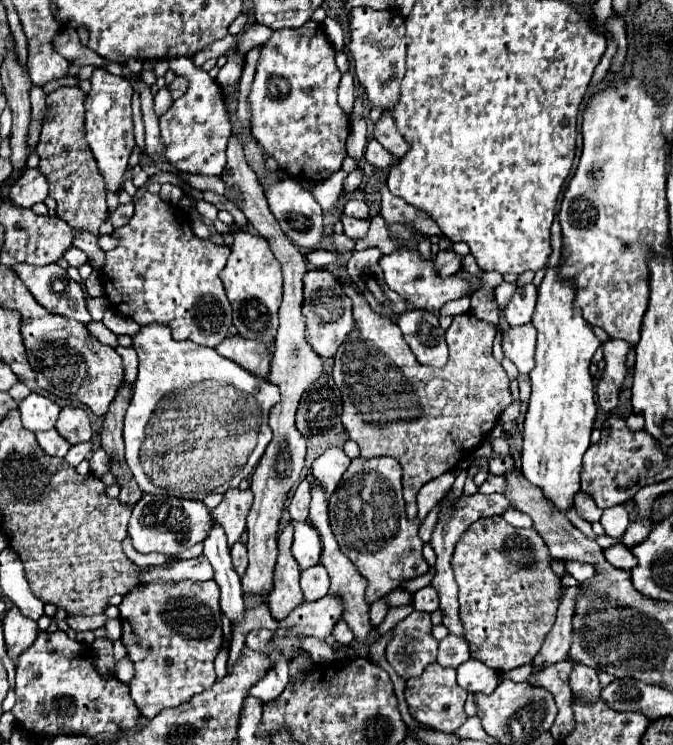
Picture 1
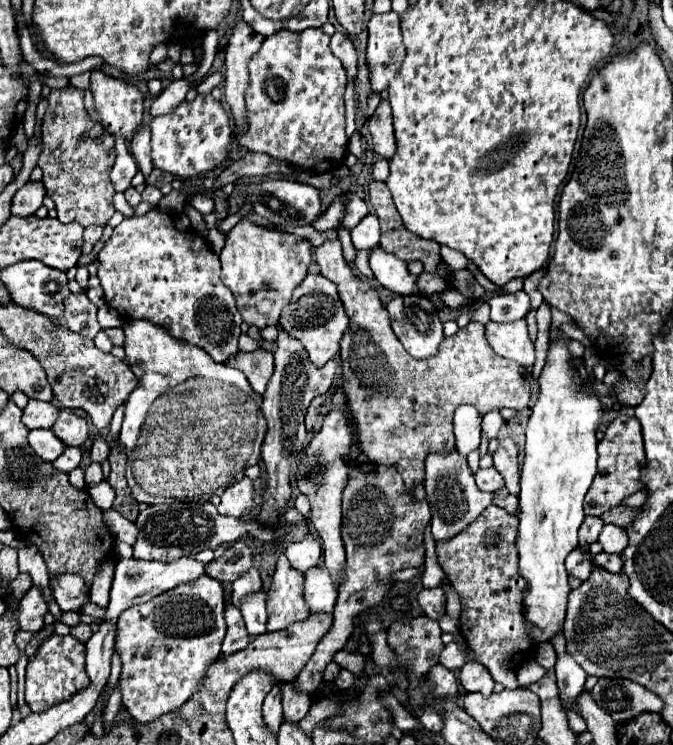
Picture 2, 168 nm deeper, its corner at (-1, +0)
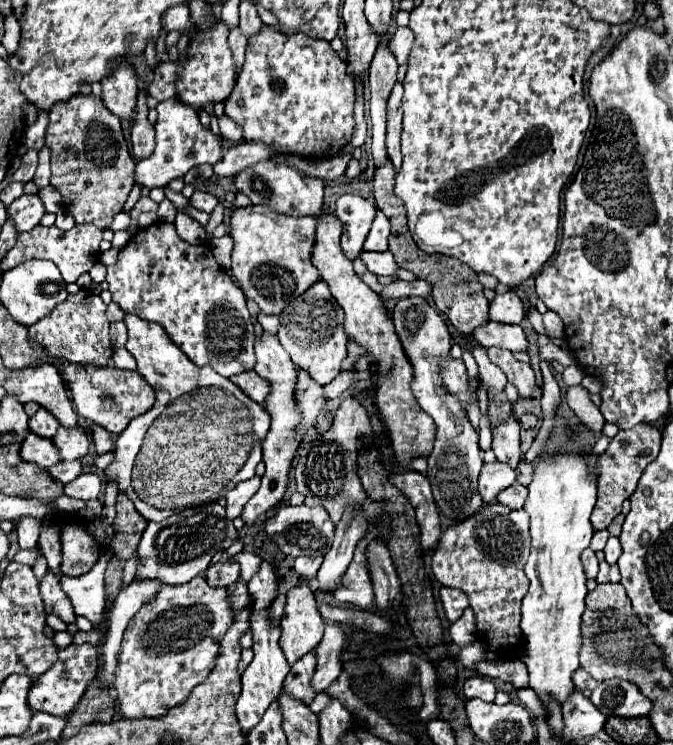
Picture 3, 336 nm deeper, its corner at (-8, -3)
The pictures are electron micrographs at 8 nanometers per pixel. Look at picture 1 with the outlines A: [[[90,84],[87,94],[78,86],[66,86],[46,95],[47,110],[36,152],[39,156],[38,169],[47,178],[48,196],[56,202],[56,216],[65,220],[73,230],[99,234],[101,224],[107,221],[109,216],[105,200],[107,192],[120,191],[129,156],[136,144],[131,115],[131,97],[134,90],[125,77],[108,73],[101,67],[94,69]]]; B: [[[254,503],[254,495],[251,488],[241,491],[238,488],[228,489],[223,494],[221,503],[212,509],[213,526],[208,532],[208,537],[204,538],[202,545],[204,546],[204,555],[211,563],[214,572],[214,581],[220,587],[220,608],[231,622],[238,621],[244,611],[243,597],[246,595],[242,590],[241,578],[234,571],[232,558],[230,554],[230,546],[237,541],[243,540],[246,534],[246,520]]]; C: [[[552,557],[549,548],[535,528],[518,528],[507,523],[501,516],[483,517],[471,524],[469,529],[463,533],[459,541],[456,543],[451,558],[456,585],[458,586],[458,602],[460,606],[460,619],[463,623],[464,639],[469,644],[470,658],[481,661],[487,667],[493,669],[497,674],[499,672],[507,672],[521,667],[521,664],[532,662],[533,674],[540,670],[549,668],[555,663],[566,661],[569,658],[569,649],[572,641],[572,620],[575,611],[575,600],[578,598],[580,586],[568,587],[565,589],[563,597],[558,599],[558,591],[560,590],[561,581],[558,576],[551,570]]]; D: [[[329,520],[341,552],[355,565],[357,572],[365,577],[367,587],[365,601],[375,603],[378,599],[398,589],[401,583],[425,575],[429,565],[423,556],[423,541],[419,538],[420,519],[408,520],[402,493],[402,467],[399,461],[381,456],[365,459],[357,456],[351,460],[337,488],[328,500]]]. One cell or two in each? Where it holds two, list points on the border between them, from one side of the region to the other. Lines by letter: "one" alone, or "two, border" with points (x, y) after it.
A: two, border (86, 94), (84, 99), (85, 138), (97, 168), (103, 177), (104, 187), (108, 191)
B: two, border (213, 522), (216, 521), (222, 526), (224, 535), (230, 545)
C: two, border (559, 599), (554, 622), (532, 661)
D: one

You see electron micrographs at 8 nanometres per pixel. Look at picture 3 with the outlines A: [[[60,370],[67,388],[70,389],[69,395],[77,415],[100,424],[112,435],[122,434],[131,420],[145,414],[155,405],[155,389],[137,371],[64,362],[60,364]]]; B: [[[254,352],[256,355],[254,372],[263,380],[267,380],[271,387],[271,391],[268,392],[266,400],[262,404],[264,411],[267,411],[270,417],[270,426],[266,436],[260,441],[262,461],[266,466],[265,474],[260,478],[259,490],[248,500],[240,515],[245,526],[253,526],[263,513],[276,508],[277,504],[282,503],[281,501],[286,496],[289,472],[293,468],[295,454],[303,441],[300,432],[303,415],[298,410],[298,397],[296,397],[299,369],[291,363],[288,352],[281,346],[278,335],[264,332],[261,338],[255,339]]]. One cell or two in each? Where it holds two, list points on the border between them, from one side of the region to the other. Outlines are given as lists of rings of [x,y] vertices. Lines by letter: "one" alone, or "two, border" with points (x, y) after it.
A: one
B: one

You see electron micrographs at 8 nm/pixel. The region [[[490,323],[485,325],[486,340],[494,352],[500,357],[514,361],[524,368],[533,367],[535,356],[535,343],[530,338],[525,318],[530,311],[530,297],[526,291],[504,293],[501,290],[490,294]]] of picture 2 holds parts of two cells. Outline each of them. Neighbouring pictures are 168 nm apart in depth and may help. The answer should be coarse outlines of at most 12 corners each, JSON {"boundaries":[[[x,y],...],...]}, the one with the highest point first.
{"boundaries":[[[526,291],[490,294],[490,320],[525,320],[530,311]],[[527,322],[485,325],[500,357],[533,367],[535,343]]]}

